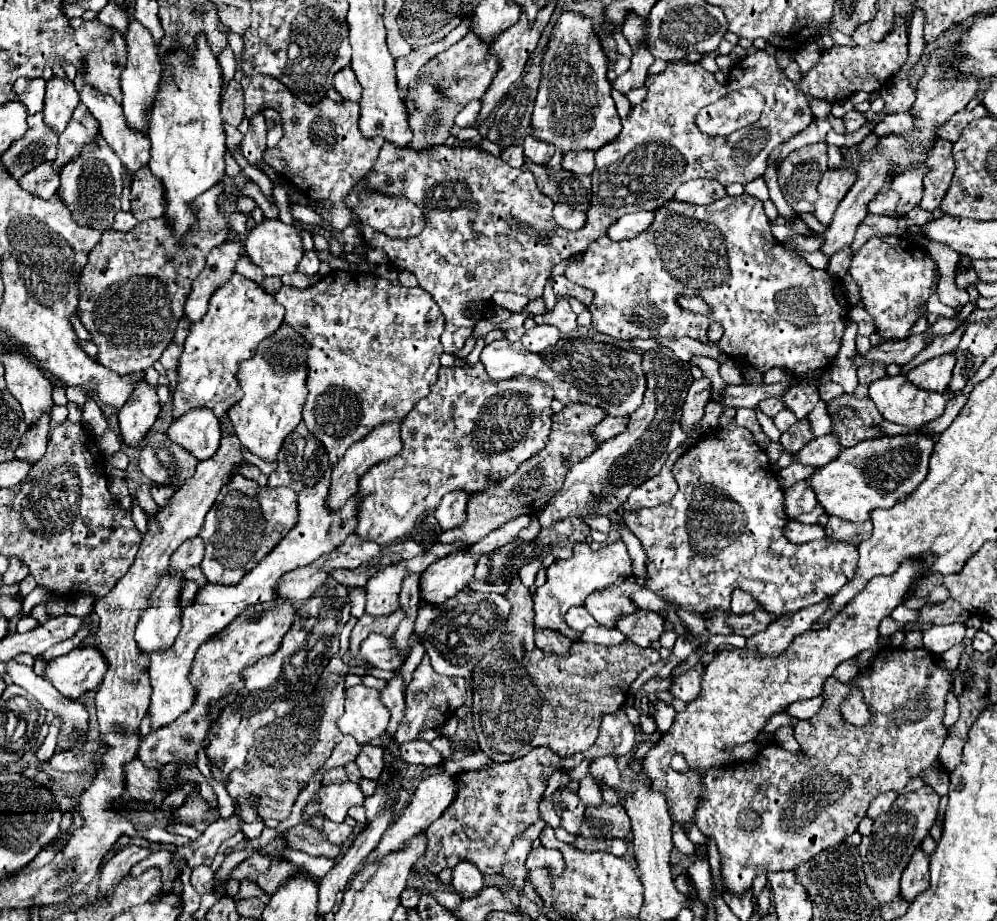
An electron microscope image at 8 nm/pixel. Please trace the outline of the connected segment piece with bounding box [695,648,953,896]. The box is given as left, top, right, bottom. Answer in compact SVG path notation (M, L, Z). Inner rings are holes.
M883 648L877 652L873 668L857 682L865 694L865 704L871 710L871 720L867 726L859 728L847 724L837 712L837 706L843 702L845 694L849 694L849 684L843 684L831 676L823 688L823 708L811 720L801 720L795 728L795 738L805 752L803 760L779 744L767 744L751 762L737 762L729 768L707 770L707 774L703 774L705 798L695 810L695 824L703 834L707 834L707 838L715 840L721 852L723 888L731 894L741 896L749 890L757 870L793 870L799 862L837 846L845 836L857 830L857 824L865 818L873 798L887 790L901 792L911 778L919 776L921 770L941 768L939 750L947 738L947 728L941 720L947 692L953 686L953 672L937 664L935 654L929 650Z

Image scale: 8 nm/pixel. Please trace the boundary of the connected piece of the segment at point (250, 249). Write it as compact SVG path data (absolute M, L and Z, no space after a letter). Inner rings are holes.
M265 220L257 224L245 238L249 260L263 270L265 276L293 274L303 258L301 236L293 226L281 220Z

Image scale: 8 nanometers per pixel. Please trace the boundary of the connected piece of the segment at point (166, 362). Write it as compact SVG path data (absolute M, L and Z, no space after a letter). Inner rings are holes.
M171 342L169 344L169 348L161 354L161 358L159 358L159 362L163 364L163 368L177 368L177 360L179 360L179 356L181 356L181 346L179 344L175 344L175 342Z

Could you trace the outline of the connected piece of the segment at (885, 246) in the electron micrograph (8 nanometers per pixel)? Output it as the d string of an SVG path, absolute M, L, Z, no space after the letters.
M901 236L871 238L853 256L849 268L849 274L861 292L861 306L871 314L875 332L885 340L909 338L911 326L921 318L919 308L925 308L925 302L935 288L935 272L937 264L929 258L929 254L911 246L911 239Z

